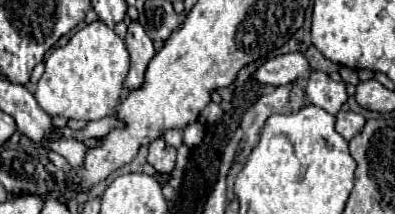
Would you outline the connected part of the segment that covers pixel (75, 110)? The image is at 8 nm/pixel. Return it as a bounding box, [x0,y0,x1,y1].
[35,20,129,120]

